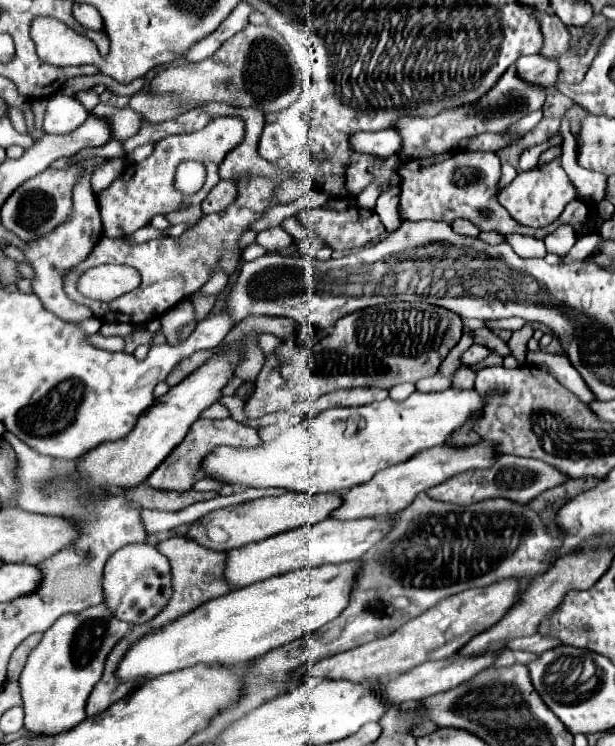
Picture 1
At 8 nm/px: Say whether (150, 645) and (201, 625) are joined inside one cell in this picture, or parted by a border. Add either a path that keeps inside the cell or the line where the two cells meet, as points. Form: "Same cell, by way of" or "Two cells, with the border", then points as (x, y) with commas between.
Same cell, by way of (177, 635)

